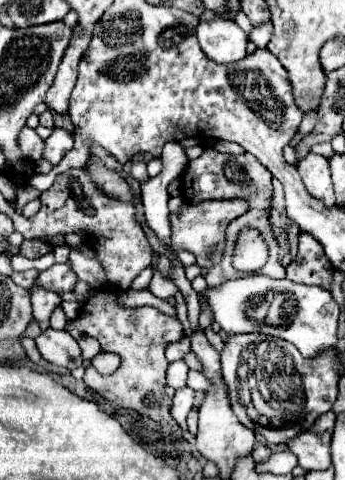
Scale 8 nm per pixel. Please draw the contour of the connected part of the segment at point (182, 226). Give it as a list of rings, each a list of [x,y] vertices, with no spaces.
[[[228,199],[228,201],[202,201],[196,205],[185,204],[177,211],[170,213],[172,249],[186,249],[196,255],[196,263],[206,269],[220,263],[224,247],[226,247],[226,227],[232,219],[244,215],[250,205],[244,199]]]

